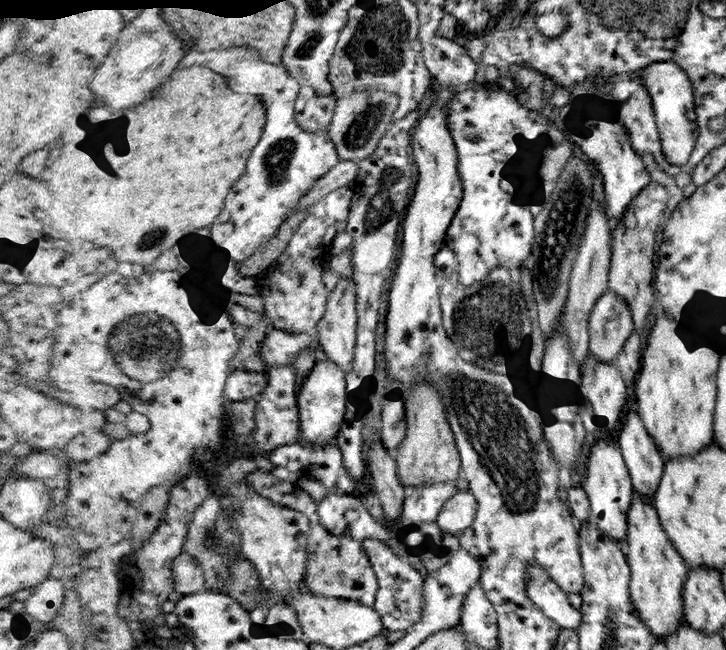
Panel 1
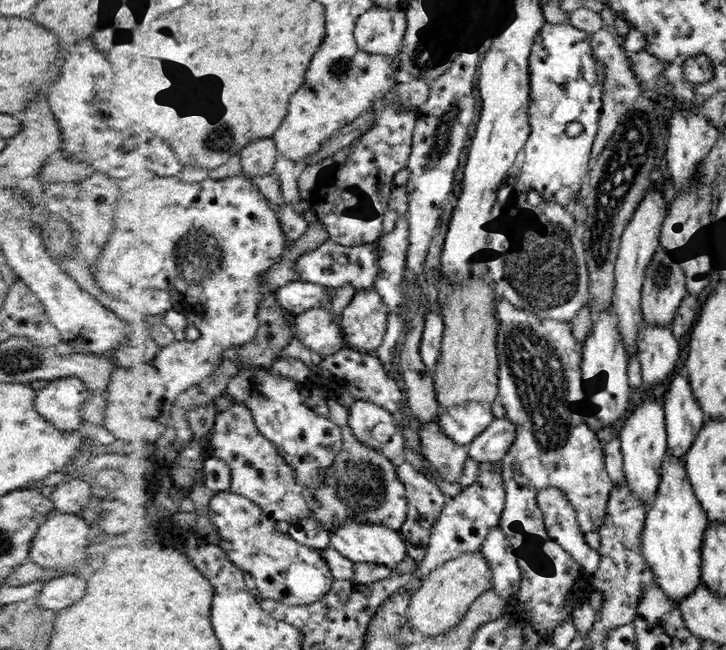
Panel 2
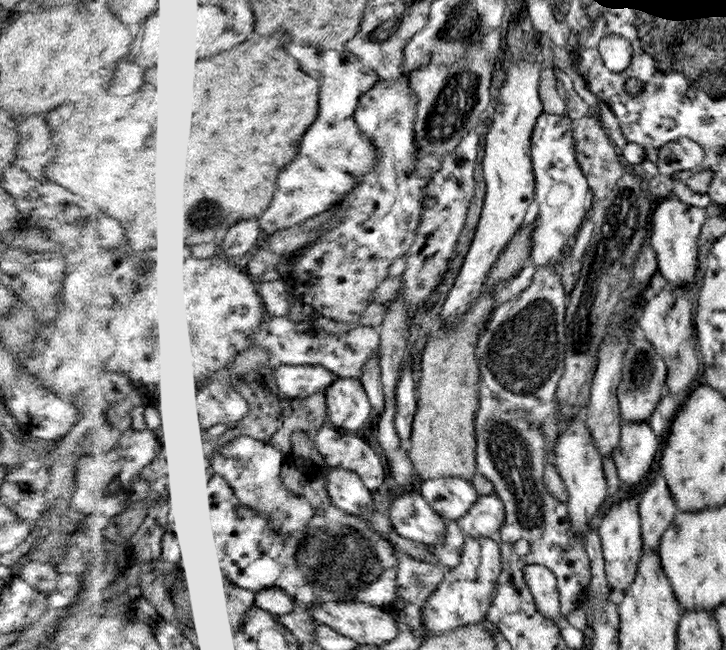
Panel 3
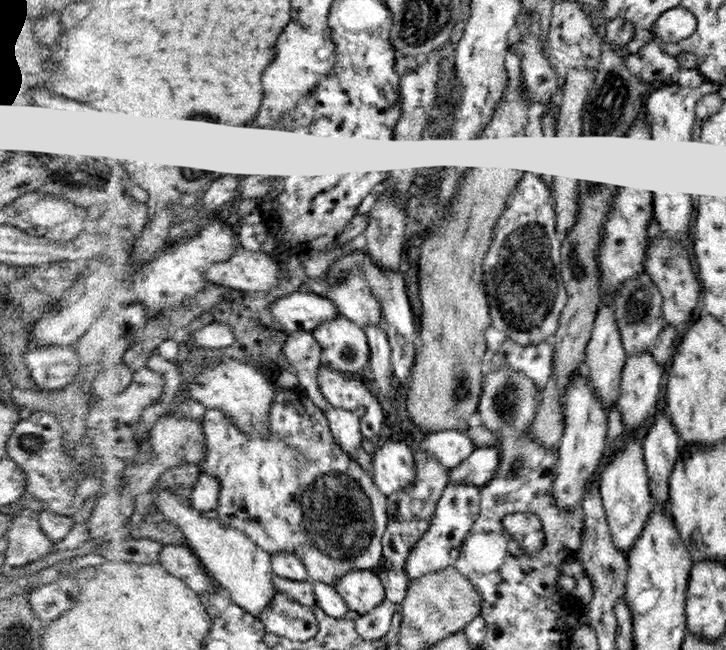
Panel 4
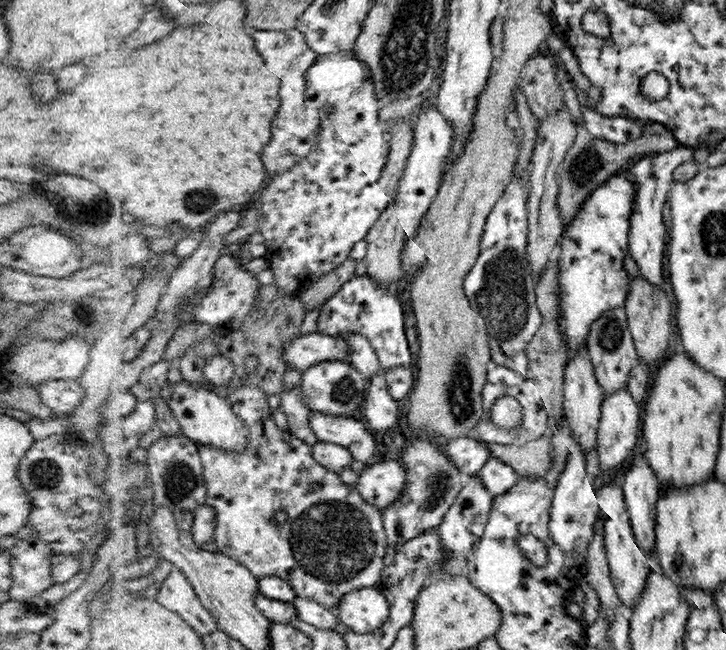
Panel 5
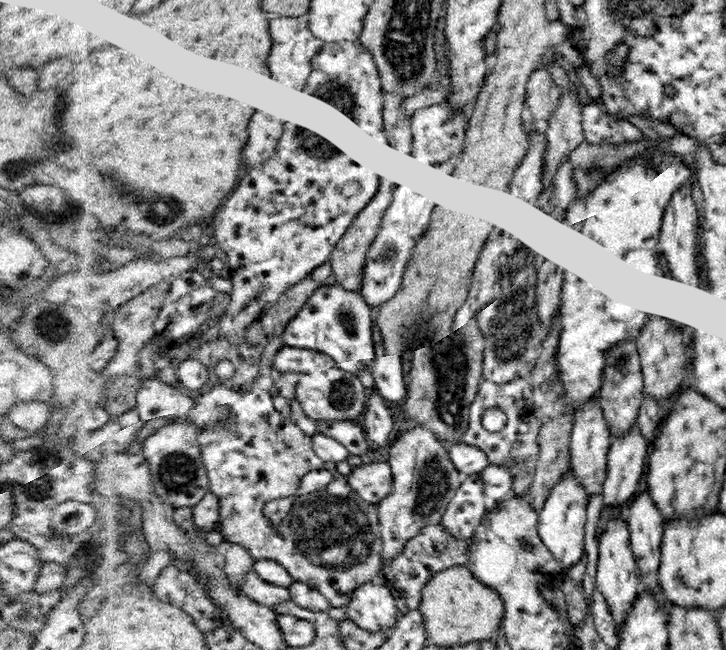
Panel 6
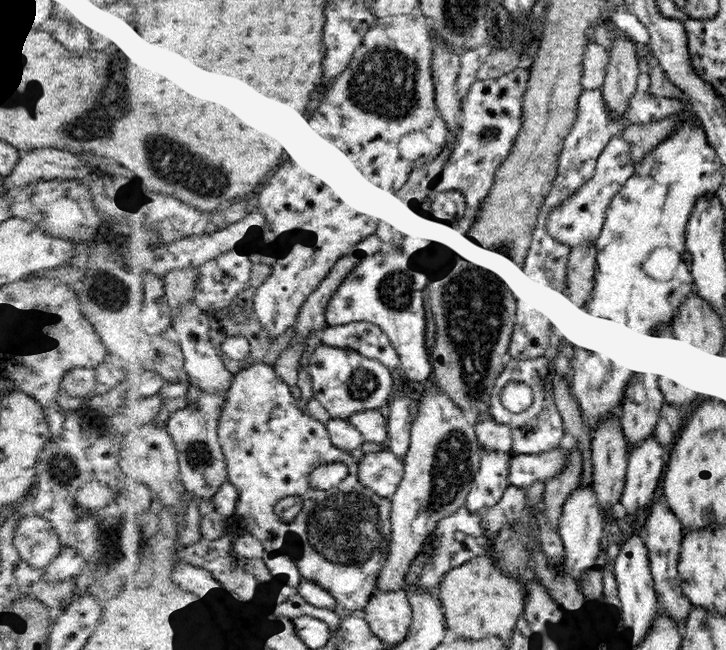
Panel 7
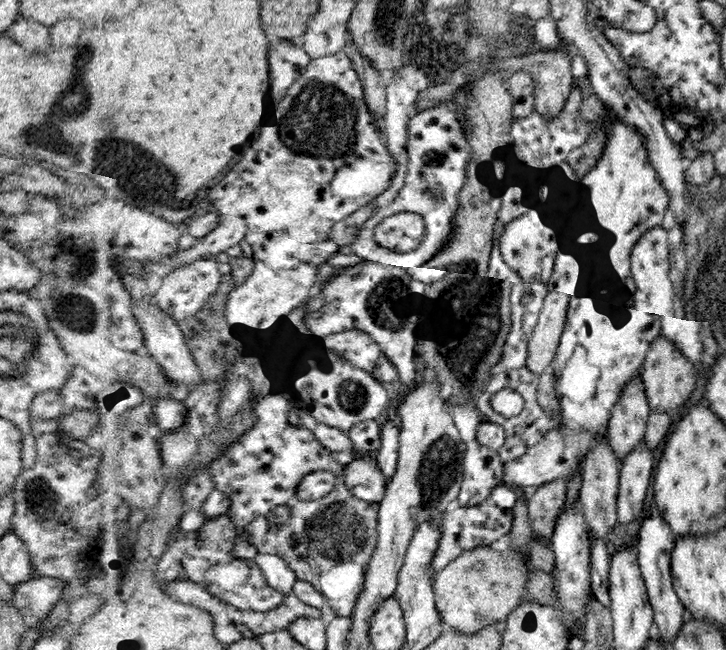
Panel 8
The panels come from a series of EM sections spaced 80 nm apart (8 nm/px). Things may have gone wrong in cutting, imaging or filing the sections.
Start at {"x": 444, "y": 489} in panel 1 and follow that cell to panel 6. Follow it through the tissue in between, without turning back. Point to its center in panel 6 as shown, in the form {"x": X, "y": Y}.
{"x": 468, "y": 460}

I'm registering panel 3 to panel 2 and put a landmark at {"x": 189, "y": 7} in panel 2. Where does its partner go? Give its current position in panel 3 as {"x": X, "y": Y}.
{"x": 143, "y": 95}

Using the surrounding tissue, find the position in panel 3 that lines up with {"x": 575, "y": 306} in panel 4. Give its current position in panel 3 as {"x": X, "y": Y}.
{"x": 572, "y": 378}

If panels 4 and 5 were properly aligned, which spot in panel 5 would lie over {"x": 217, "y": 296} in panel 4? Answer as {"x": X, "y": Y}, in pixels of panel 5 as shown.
{"x": 218, "y": 335}

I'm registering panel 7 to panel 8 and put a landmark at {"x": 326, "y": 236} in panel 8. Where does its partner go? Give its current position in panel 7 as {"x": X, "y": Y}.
{"x": 372, "y": 227}

